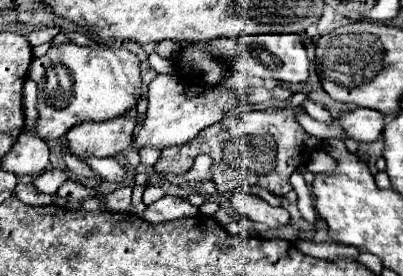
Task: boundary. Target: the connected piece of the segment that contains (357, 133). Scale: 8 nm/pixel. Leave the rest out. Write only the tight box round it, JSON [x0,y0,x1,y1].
[340,108,386,142]

